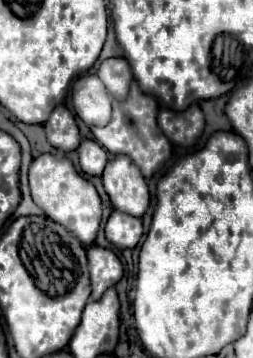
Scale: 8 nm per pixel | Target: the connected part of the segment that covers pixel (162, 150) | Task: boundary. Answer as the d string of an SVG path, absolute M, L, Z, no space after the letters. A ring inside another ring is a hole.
M134 81L126 101L112 99L112 119L110 119L110 123L104 125L104 127L90 127L90 131L94 133L96 141L102 147L106 147L114 155L118 155L118 153L128 155L140 167L142 175L150 177L152 171L158 167L158 163L164 163L172 153L172 143L158 129L156 115L158 115L158 101L150 95L146 99L146 95L140 91L138 83Z

